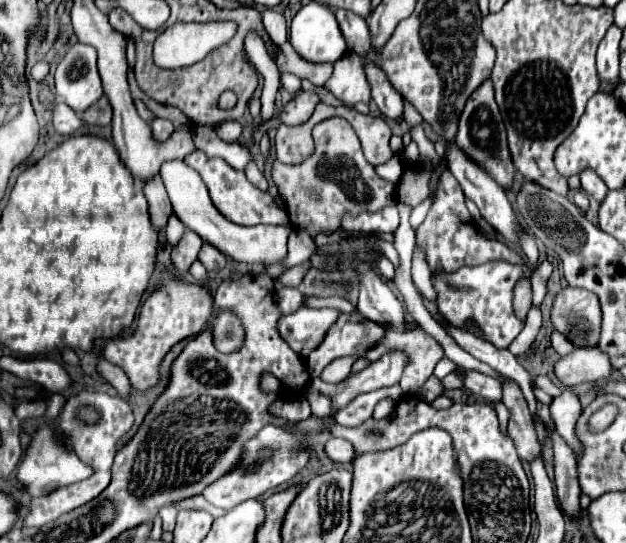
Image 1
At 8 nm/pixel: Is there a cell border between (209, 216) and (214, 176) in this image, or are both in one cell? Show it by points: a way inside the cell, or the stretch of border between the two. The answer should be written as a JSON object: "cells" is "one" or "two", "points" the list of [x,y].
{"cells":"two","points":[[182,157],[186,165],[189,165],[200,174],[202,181],[204,181],[208,188],[208,193],[214,207],[226,219],[243,226],[263,225]]}

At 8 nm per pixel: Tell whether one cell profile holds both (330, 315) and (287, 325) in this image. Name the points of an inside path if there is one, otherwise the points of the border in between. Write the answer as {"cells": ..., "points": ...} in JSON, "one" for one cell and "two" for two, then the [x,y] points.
{"cells":"one","points":[[308,318]]}

